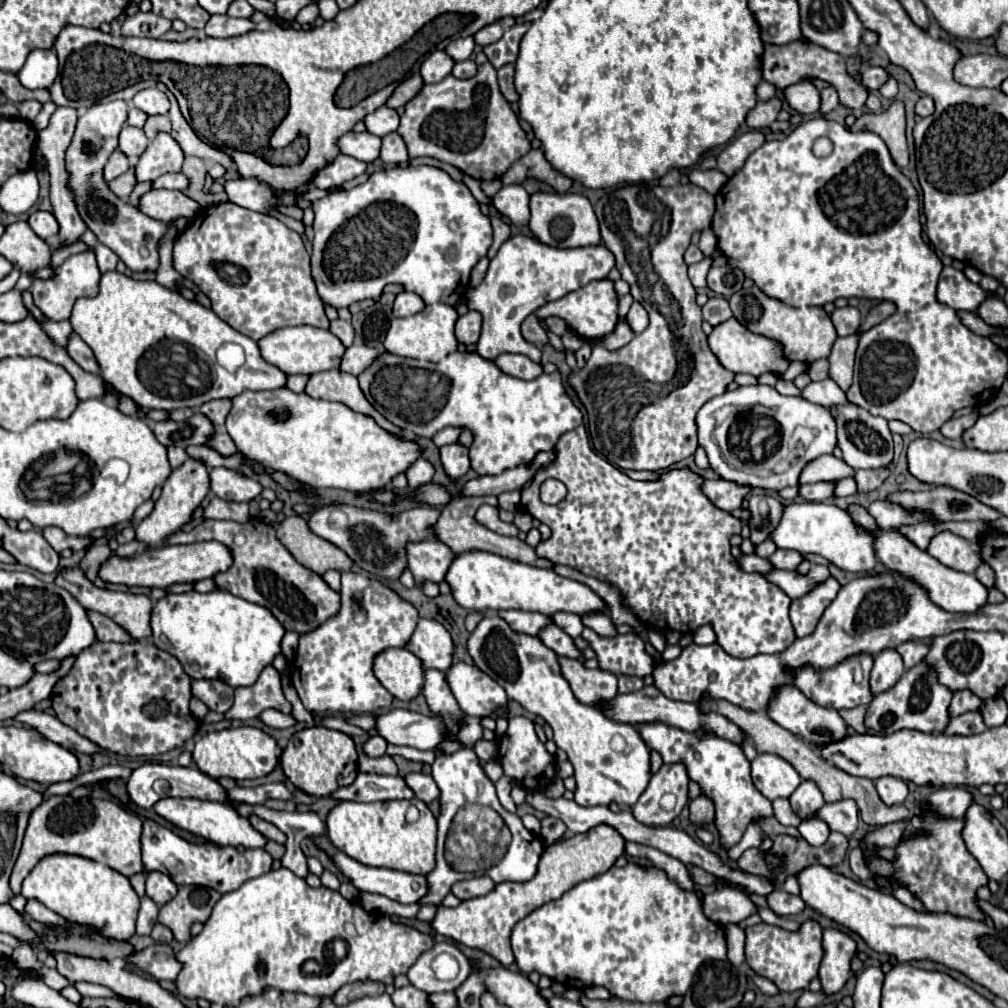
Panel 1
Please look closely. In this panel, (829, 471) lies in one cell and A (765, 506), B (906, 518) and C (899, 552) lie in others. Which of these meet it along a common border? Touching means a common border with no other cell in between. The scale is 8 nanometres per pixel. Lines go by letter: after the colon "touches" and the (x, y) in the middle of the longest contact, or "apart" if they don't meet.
A: apart
B: apart
C: apart

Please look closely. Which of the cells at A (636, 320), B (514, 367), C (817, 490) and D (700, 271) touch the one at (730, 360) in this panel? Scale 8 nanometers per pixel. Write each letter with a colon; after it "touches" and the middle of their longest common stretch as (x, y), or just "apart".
A: apart
B: apart
C: apart
D: apart

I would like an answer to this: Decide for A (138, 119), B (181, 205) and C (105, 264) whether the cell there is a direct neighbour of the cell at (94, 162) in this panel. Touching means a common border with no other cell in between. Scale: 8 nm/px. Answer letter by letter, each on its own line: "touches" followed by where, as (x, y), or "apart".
A: touches (127, 113)
B: touches (150, 216)
C: touches (110, 249)

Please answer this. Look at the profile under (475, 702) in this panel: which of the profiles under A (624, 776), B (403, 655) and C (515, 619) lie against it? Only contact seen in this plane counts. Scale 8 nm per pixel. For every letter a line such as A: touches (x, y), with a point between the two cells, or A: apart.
A: touches (493, 679)
B: apart
C: apart

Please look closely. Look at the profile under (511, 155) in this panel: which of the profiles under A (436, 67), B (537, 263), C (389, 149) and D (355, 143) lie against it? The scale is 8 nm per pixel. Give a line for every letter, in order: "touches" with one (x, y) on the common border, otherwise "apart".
A: touches (438, 81)
B: apart
C: touches (404, 143)
D: apart

